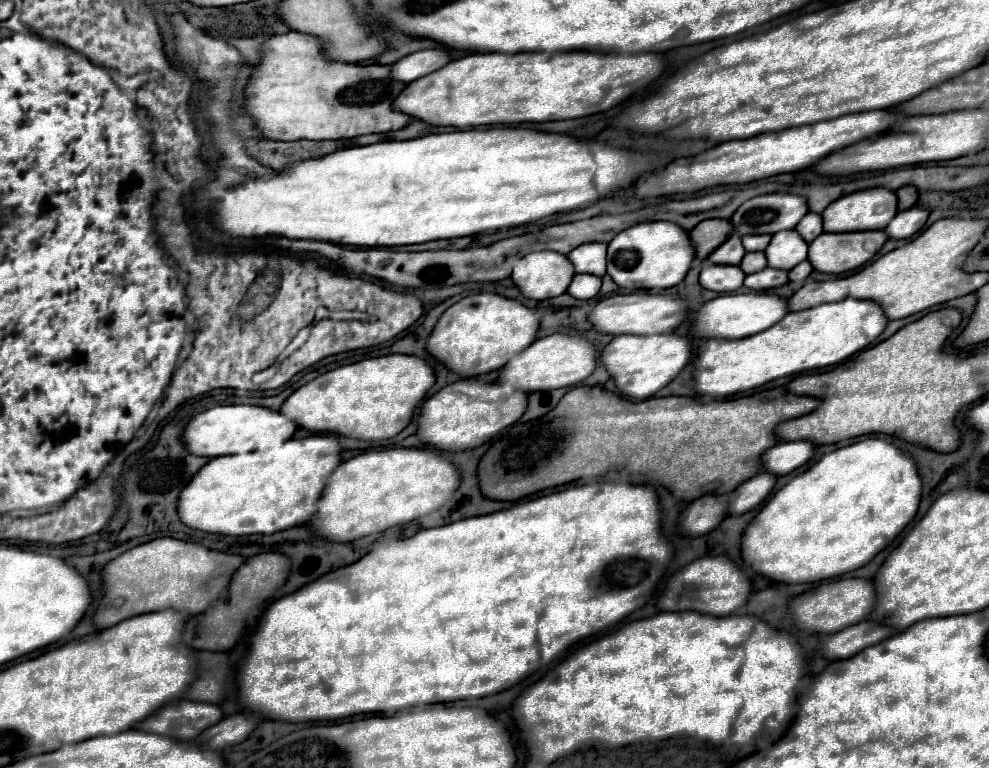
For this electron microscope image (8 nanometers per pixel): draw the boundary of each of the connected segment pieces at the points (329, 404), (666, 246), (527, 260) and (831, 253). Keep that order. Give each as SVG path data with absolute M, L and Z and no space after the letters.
M414 355L372 357L372 359L364 359L364 361L328 371L316 377L314 381L302 385L282 403L280 413L288 415L290 419L296 419L298 427L312 433L342 435L342 437L352 437L352 439L362 439L362 441L382 441L382 439L396 437L412 421L416 407L426 397L434 381L436 381L434 371L426 359L420 359Z
M652 221L652 223L638 223L622 233L618 233L608 243L608 275L618 287L632 289L632 291L664 291L678 285L692 261L694 261L692 241L688 233L678 227L676 223L668 221Z
M540 251L516 261L512 281L520 293L534 301L544 301L566 293L574 277L574 267L566 255Z
M858 231L858 233L848 233L848 235L844 235L844 233L822 233L810 243L808 261L820 273L840 275L840 273L858 269L866 261L870 261L876 255L876 251L886 243L886 239L888 237L884 231Z

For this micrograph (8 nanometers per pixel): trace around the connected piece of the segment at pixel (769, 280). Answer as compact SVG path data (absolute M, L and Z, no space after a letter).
M766 267L764 271L746 275L744 287L752 289L752 291L768 291L768 289L776 289L776 287L784 285L786 281L788 281L788 273L786 273L786 271Z

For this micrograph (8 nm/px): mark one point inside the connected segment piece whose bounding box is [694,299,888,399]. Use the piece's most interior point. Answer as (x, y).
(815, 338)

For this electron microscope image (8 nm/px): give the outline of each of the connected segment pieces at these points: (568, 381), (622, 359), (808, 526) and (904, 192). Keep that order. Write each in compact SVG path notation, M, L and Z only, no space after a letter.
M554 333L554 335L548 335L544 339L534 341L520 355L510 359L500 369L500 375L498 375L496 383L502 385L502 387L524 391L524 393L572 387L572 385L578 385L580 381L584 381L594 371L596 359L598 359L598 351L582 335Z
M672 333L664 335L618 335L600 353L600 361L610 373L618 391L630 399L648 399L666 387L692 359L692 343Z
M864 439L864 441L858 441L858 443L852 443L848 447L842 447L842 449L836 449L828 455L824 455L820 461L812 463L806 473L800 473L796 475L792 481L788 481L782 489L778 489L770 499L768 503L760 509L760 513L750 521L750 525L744 529L742 533L742 543L740 543L740 551L742 551L742 559L762 577L766 579L772 579L772 581L778 581L778 583L810 583L810 581L822 581L822 579L834 579L834 577L840 577L844 573L850 573L854 569L860 569L864 567L870 559L874 559L874 555L878 555L886 545L890 545L900 533L902 529L914 519L916 511L918 511L918 505L920 505L920 495L922 495L922 481L918 477L918 471L916 471L916 465L914 461L904 455L900 449L896 449L892 443L886 443L886 441L880 441L880 439Z
M902 187L896 191L896 197L898 197L898 211L906 211L916 205L918 191L914 187Z

